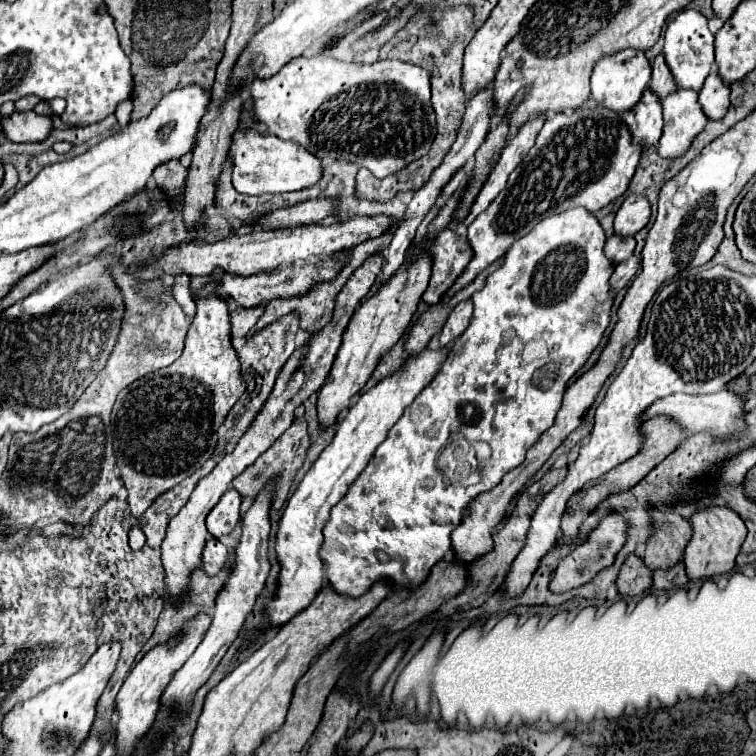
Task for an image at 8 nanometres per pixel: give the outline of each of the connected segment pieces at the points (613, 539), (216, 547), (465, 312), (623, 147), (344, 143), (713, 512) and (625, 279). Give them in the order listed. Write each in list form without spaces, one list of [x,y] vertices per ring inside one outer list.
[[[608,516],[604,518],[594,530],[592,534],[588,536],[588,542],[576,546],[560,564],[558,568],[554,570],[552,574],[552,582],[550,582],[550,590],[554,592],[566,592],[570,588],[576,588],[580,584],[586,584],[590,582],[598,570],[610,566],[618,554],[618,550],[622,548],[624,540],[626,540],[626,526],[624,526],[624,520],[620,516]]]
[[[208,538],[206,548],[202,552],[202,568],[206,574],[218,574],[228,560],[228,548],[218,538]]]
[[[464,300],[464,302],[458,302],[454,306],[454,310],[450,312],[440,336],[438,336],[438,346],[446,346],[448,342],[456,340],[468,326],[470,322],[470,316],[472,316],[472,302],[470,300]]]
[[[582,106],[572,114],[552,114],[544,122],[532,150],[510,174],[506,188],[468,226],[474,258],[456,284],[446,292],[446,298],[472,282],[478,272],[500,258],[508,246],[528,234],[540,220],[576,206],[596,212],[620,198],[634,176],[640,152],[642,148],[632,144],[632,136],[620,114],[612,110],[602,106],[594,110]]]
[[[326,52],[318,56],[294,58],[272,78],[254,78],[250,98],[256,122],[270,134],[304,146],[318,158],[356,162],[376,178],[386,178],[430,150],[436,136],[436,114],[430,104],[430,74],[400,60],[380,60],[374,64],[348,64]]]
[[[698,502],[698,512],[692,516],[692,538],[686,546],[684,564],[690,580],[710,578],[714,574],[724,574],[734,568],[734,560],[742,548],[742,542],[746,538],[746,526],[740,514],[732,510],[730,506],[706,506],[704,502]]]
[[[630,256],[626,262],[618,264],[614,268],[614,274],[610,278],[610,286],[612,286],[612,294],[618,294],[622,288],[626,288],[626,284],[630,282],[630,278],[636,274],[638,270],[638,258]]]

